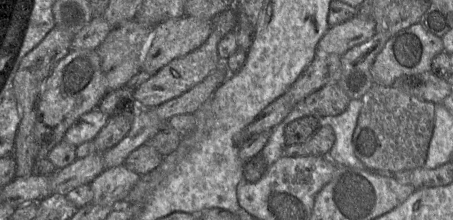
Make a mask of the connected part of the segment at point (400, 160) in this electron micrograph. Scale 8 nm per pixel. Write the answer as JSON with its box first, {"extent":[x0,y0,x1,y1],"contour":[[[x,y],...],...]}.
{"extent":[353,85,435,171],"contour":[[[373,85],[362,97],[362,108],[353,133],[356,157],[368,170],[404,171],[423,167],[434,130],[435,104],[394,87]]]}

